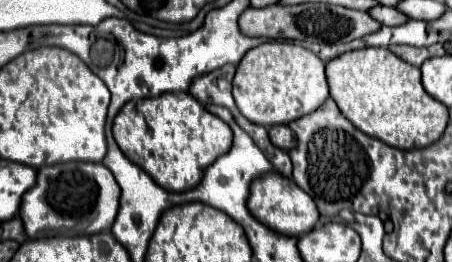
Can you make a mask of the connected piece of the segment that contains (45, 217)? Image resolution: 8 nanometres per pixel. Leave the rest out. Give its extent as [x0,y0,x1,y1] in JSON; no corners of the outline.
[20,161,120,239]

